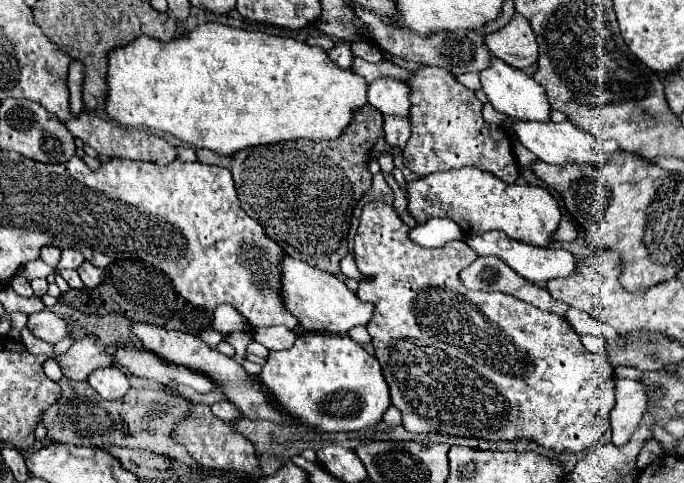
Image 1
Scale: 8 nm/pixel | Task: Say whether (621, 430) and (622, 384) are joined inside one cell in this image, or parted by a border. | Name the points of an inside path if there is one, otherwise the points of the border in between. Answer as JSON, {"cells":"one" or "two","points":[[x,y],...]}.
{"cells":"one","points":[[629,408]]}

